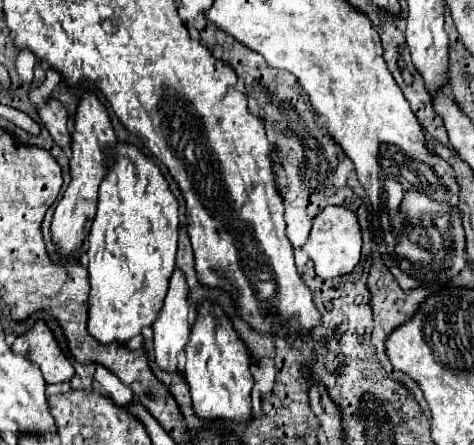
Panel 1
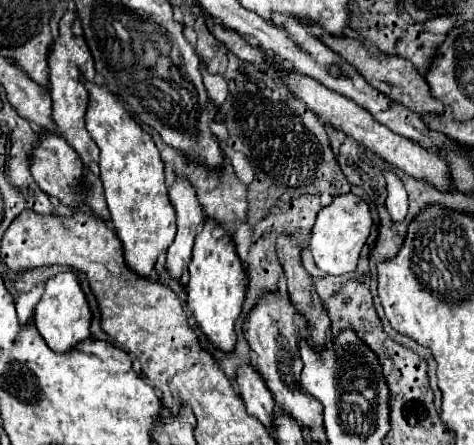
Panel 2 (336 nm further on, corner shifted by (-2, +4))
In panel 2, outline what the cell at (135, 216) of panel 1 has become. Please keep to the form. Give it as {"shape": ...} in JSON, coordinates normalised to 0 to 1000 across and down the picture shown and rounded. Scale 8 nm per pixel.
{"shape":[[[177,169],[169,178],[190,213],[181,290],[211,330],[211,402],[245,528],[262,546],[270,600],[291,618],[312,622],[333,573],[354,560],[371,528],[371,479],[346,411],[346,366],[321,308],[274,263],[257,231],[228,200],[177,178]]]}

